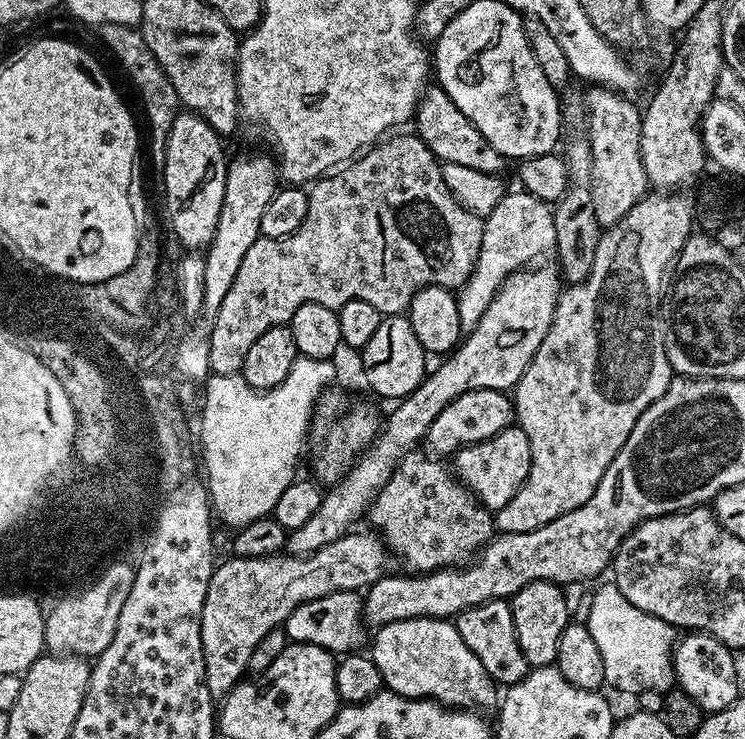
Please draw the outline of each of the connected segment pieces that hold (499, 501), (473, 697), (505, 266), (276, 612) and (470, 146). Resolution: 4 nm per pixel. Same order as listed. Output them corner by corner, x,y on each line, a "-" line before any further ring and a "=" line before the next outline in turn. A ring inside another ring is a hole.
513,426
494,434
494,438
486,438
477,444
467,444
454,453
454,472
463,483
467,484
489,509
495,510
506,506
514,494
526,482
530,474
530,438
526,438
526,430
=
410,618
390,622
371,637
370,655
384,679
384,688
415,700
427,698
457,710
484,710
497,703
497,685
486,674
482,662
462,642
452,620
=
523,190
505,191
503,198
494,206
492,213
484,220
482,246
478,250
478,262
470,274
470,278
458,290
458,318
460,327
470,330
478,326
482,314
486,314
486,306
498,294
504,285
504,279
539,261
543,252
551,253
556,246
554,234
553,205
534,198
=
350,530
342,538
330,542
330,546
322,546
322,550
314,550
309,556
267,556
266,558
238,558
232,556
217,563
212,569
210,586
206,590
206,602
202,606
202,654
206,670
206,686
210,690
213,701
223,701
233,688
245,679
248,672
250,654
258,642
270,630
283,626
302,606
302,602
310,602
314,598
326,598
326,594
335,592
360,592
385,575
384,563
390,560
383,540
375,531
356,532
=
432,87
425,91
414,109
415,135
422,142
426,142
426,146
436,155
437,161
454,166
470,166
470,170
482,170
482,174
500,176
506,157
494,150
494,146
486,142
486,138
482,138
478,126
474,126
474,122
470,122
470,118
466,118
466,114
462,114
458,106
454,106
454,98
450,98
444,88

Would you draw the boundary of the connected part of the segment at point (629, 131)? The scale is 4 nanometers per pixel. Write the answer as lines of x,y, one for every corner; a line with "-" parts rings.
592,86
584,92
584,101
588,107
586,135
592,155
594,214
604,230
618,223
650,188
640,153
642,112
628,100
631,99
627,95
613,92
610,88

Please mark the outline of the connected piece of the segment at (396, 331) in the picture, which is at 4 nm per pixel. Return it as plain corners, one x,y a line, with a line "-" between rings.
407,315
385,316
381,319
378,330
374,330
370,342
359,353
360,364
364,367
364,380
380,396
389,396
392,402
406,397
419,386
426,375
424,359
426,353
414,326
410,326

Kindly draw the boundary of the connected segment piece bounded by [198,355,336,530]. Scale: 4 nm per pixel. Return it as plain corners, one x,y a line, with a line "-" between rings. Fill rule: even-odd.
297,355
294,366
290,366
290,374
286,374
283,382
269,392
257,392
239,374
209,375
203,385
204,413
200,416
198,448
201,453
204,451
202,472
208,475
208,499
221,525
235,530
254,522
254,518
269,515
278,498
282,498
282,490
286,490
286,486
290,486
290,482
297,479
296,455
303,450
304,440
306,448
313,411
322,393
329,387
327,384
336,376
334,365
332,360
315,360

